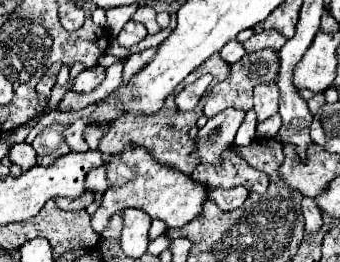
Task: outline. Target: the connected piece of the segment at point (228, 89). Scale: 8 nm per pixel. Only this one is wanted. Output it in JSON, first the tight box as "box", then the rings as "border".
{"box":[203,49,279,117],"border":[[[263,49],[247,53],[241,61],[231,65],[231,75],[211,89],[203,113],[207,117],[213,117],[227,107],[249,111],[251,91],[255,89],[255,85],[275,81],[277,73],[279,73],[279,57],[275,55],[275,51]]]}

